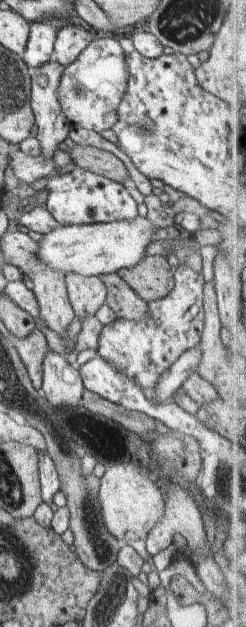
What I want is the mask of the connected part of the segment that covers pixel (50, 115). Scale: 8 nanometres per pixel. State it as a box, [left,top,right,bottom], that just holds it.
[31,59,73,159]

